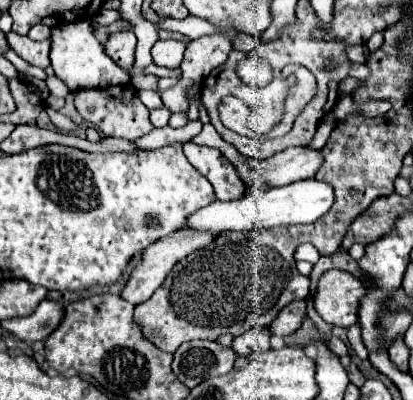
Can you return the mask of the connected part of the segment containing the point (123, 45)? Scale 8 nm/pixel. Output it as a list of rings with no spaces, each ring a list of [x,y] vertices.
[[[113,32],[113,34],[109,34],[103,47],[107,55],[121,68],[131,68],[135,44],[137,44],[137,38],[133,32]]]

